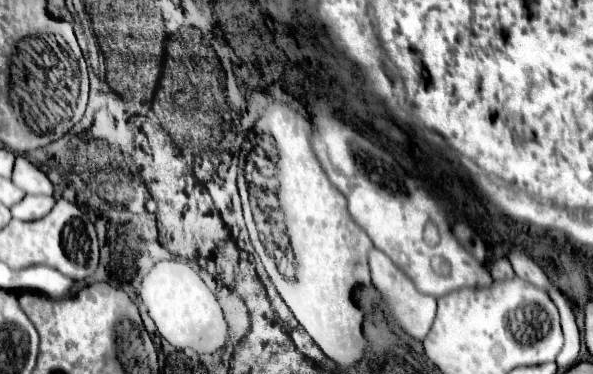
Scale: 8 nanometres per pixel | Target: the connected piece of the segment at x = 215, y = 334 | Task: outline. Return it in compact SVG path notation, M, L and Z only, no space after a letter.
M187 259L164 260L158 262L142 280L140 298L148 308L150 318L156 322L158 332L178 350L192 348L198 354L214 354L222 350L228 340L228 324L224 320L222 308L204 284L196 270L187 264Z

